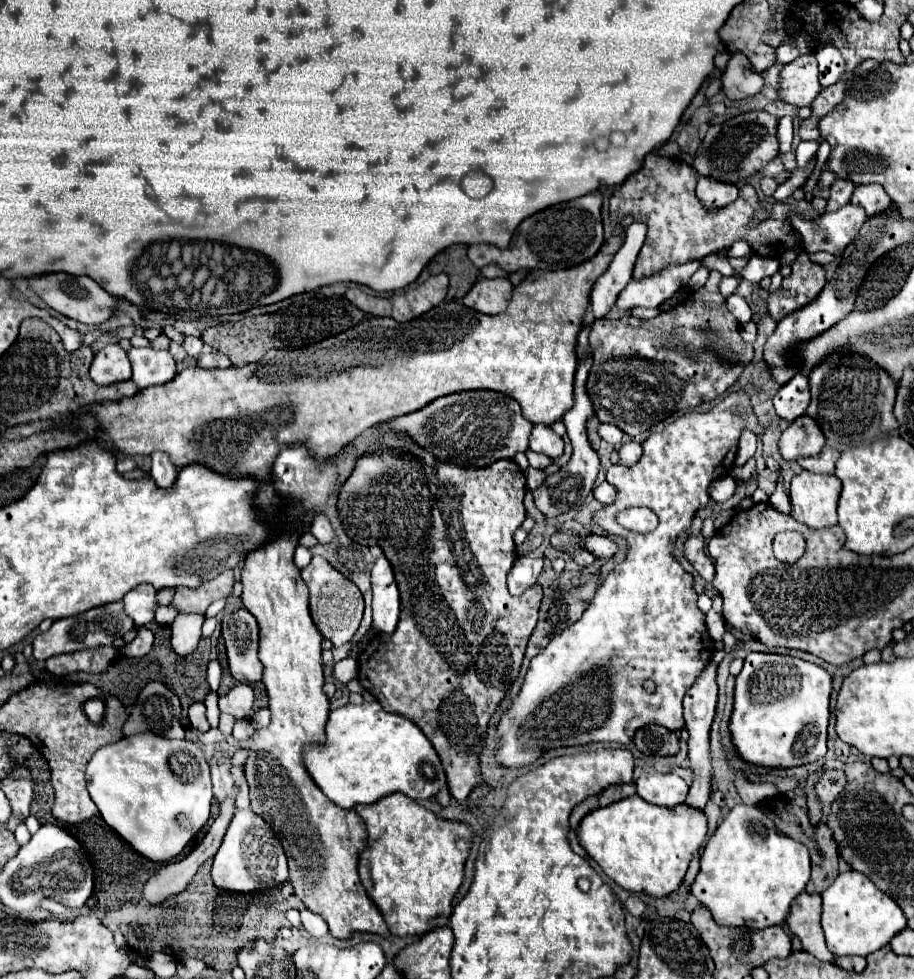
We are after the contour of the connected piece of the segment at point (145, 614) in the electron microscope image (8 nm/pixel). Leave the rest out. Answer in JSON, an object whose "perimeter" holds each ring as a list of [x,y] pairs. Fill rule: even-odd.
{"perimeter":[[[144,584],[144,586],[130,590],[122,598],[124,612],[134,620],[136,626],[144,626],[144,624],[150,624],[154,620],[154,610],[158,608],[154,602],[156,600],[154,596],[156,596],[156,590],[150,584]]]}

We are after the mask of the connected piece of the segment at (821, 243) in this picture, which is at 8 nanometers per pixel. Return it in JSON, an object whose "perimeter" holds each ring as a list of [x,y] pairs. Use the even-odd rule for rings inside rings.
{"perimeter":[[[844,204],[840,210],[822,214],[812,222],[802,222],[800,218],[792,218],[798,224],[798,230],[804,238],[804,250],[808,254],[830,252],[842,254],[842,250],[852,242],[854,234],[858,234],[860,226],[866,222],[866,212],[860,206]]]}

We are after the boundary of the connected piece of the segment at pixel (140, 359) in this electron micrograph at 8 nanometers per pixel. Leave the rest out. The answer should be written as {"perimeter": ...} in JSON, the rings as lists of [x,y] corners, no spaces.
{"perimeter":[[[130,348],[128,358],[132,362],[132,382],[140,390],[168,384],[176,376],[176,360],[168,350]]]}

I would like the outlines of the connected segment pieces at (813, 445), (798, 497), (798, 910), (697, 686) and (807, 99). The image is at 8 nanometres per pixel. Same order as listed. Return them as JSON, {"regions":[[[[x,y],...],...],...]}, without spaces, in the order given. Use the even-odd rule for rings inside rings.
{"regions":[[[[802,416],[782,432],[778,448],[784,460],[798,460],[816,456],[822,450],[824,442],[826,438],[822,438],[818,424],[810,416]]],[[[802,470],[790,482],[792,516],[810,528],[836,524],[836,502],[840,490],[842,486],[836,476]]],[[[802,892],[794,906],[790,908],[790,914],[786,918],[790,930],[800,938],[802,948],[810,954],[814,954],[820,960],[832,962],[836,956],[826,948],[824,934],[820,928],[820,908],[822,900],[818,894],[806,894]]],[[[714,660],[708,662],[708,666],[700,672],[696,678],[694,686],[688,688],[684,696],[684,720],[686,720],[686,730],[690,734],[688,740],[688,758],[690,758],[690,768],[692,768],[692,786],[686,796],[686,804],[694,808],[704,808],[710,792],[712,792],[712,762],[710,762],[710,726],[716,714],[716,702],[718,702],[718,686],[716,686],[716,664]]],[[[804,54],[784,66],[780,72],[780,96],[794,106],[812,106],[814,98],[822,92],[818,80],[818,64],[814,54]]]]}

